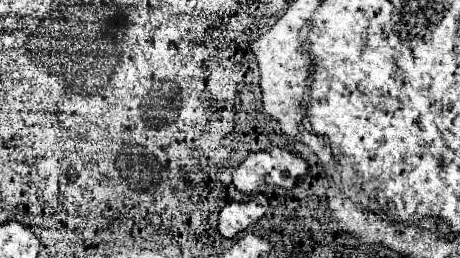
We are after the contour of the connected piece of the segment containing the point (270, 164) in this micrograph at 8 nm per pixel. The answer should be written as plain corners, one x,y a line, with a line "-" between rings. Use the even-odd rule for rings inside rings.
271,146
247,156
245,162
233,172
233,184
245,194
255,192
263,184
295,188
307,170
309,164
303,158

